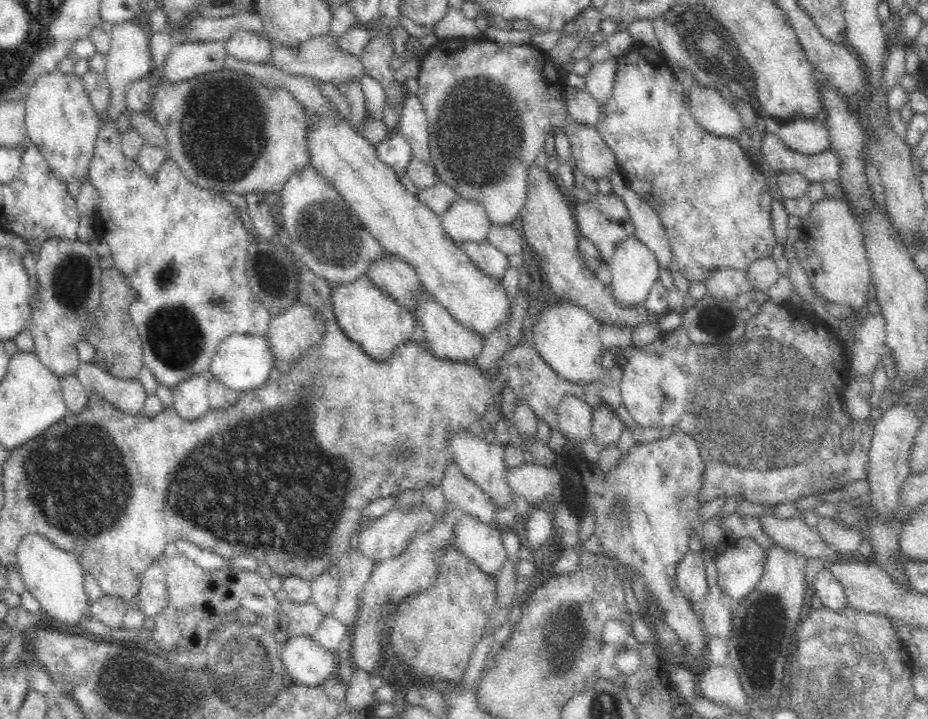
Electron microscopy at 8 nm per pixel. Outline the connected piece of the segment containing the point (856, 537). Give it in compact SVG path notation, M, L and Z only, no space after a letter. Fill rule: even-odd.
M820 517L815 529L824 542L832 545L842 556L848 558L857 550L858 544L863 539L860 529L844 525L842 522L838 523L833 517Z

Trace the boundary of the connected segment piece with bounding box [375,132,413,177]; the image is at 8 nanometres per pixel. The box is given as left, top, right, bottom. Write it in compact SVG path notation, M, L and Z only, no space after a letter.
M399 132L391 138L384 137L380 144L375 145L375 149L378 158L391 166L399 177L406 174L413 152L408 141Z

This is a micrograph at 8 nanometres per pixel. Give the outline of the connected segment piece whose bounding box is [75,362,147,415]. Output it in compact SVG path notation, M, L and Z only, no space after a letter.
M82 362L75 375L88 393L103 394L122 412L132 415L143 412L142 404L147 393L139 379L130 381L113 377L96 368L92 362Z

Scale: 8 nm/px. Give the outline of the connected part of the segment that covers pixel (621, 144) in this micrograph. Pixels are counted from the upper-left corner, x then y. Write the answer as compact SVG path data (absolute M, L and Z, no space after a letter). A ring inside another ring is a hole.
M636 44L628 52L620 54L620 56L614 56L612 59L616 61L616 74L614 74L612 91L608 100L600 106L600 116L594 127L601 134L601 137L610 147L610 150L614 152L617 165L619 166L618 170L621 171L624 178L628 181L630 189L658 213L660 223L662 223L662 227L664 227L666 236L668 237L672 260L679 268L684 279L688 281L706 281L710 276L714 275L714 272L724 269L747 271L753 262L772 257L774 246L779 245L775 237L770 215L770 201L772 200L772 196L768 192L769 185L767 184L767 180L757 164L739 145L736 139L710 134L696 123L689 108L684 105L684 87L675 77L674 71L663 56L660 59L658 56L654 56L654 54L644 54L641 45Z

